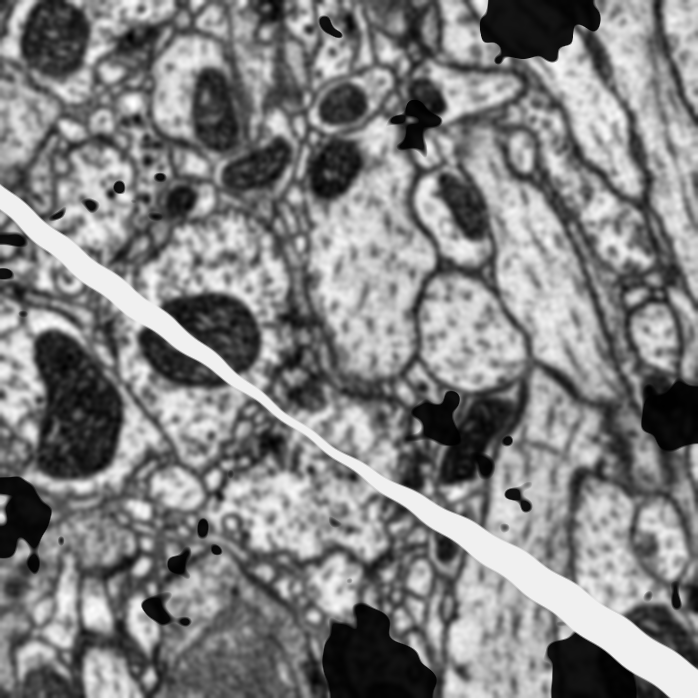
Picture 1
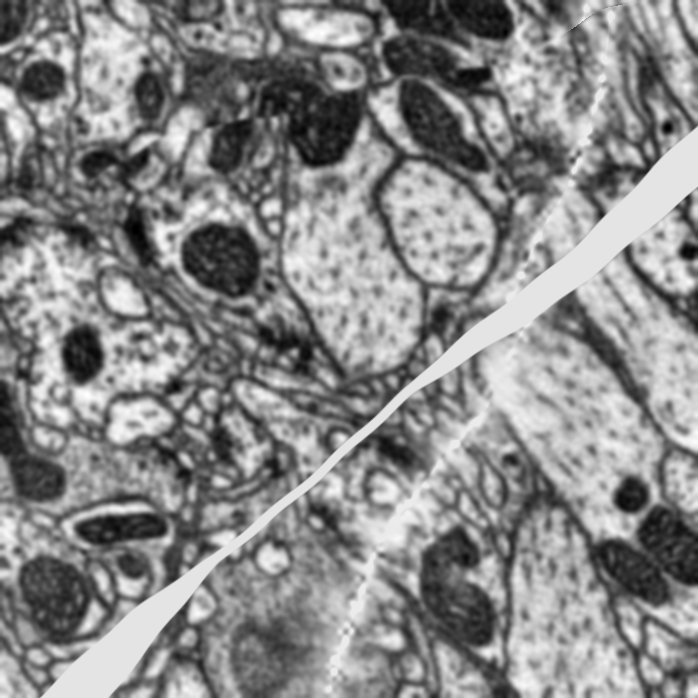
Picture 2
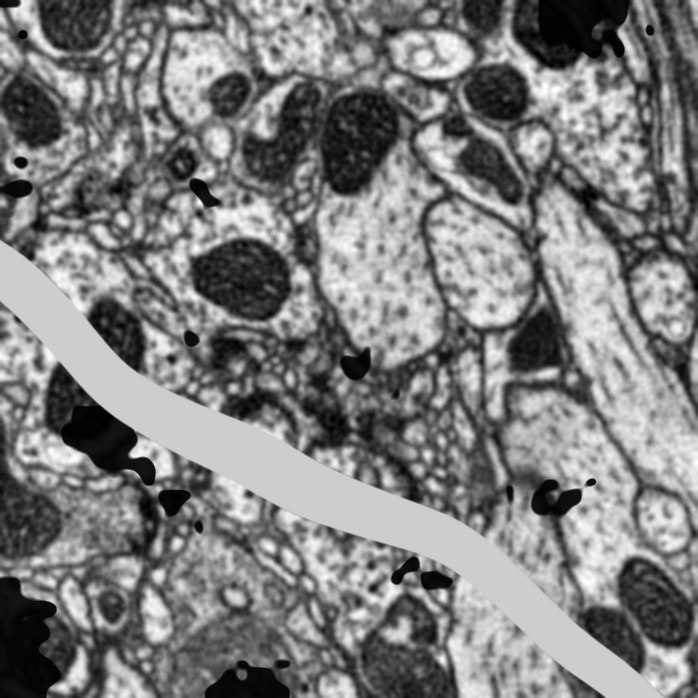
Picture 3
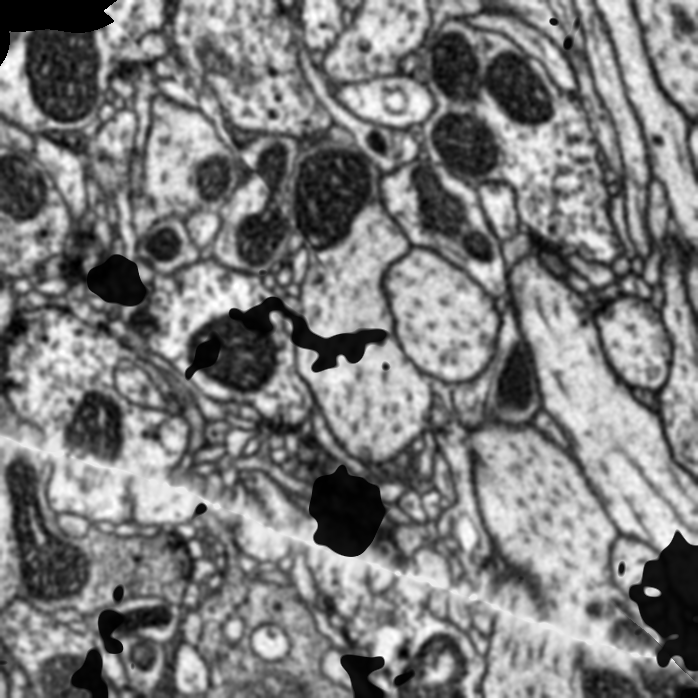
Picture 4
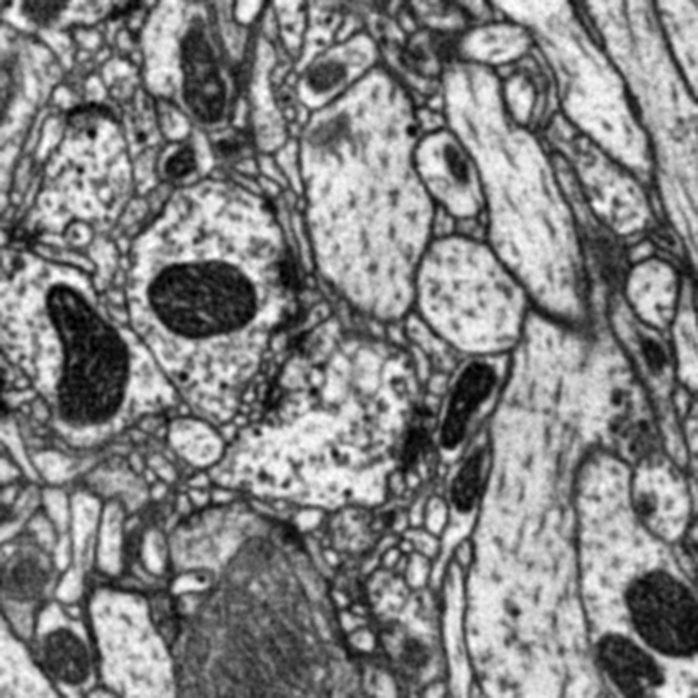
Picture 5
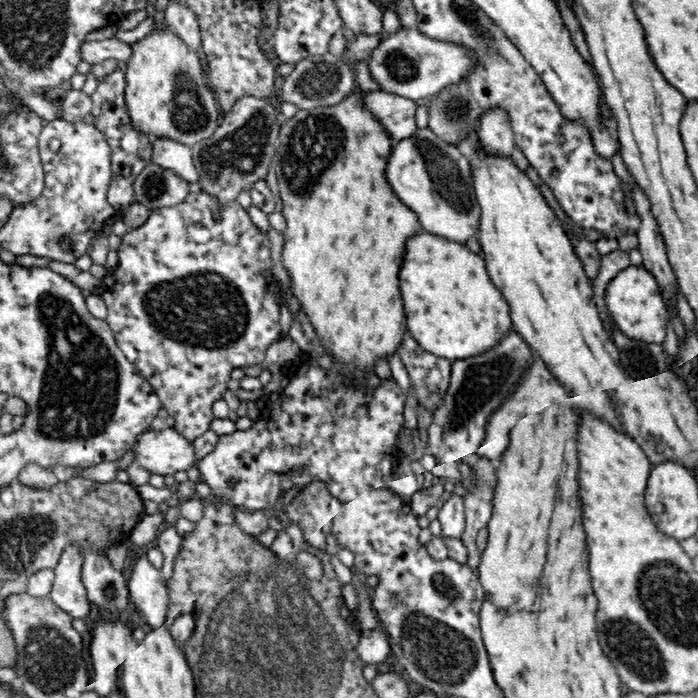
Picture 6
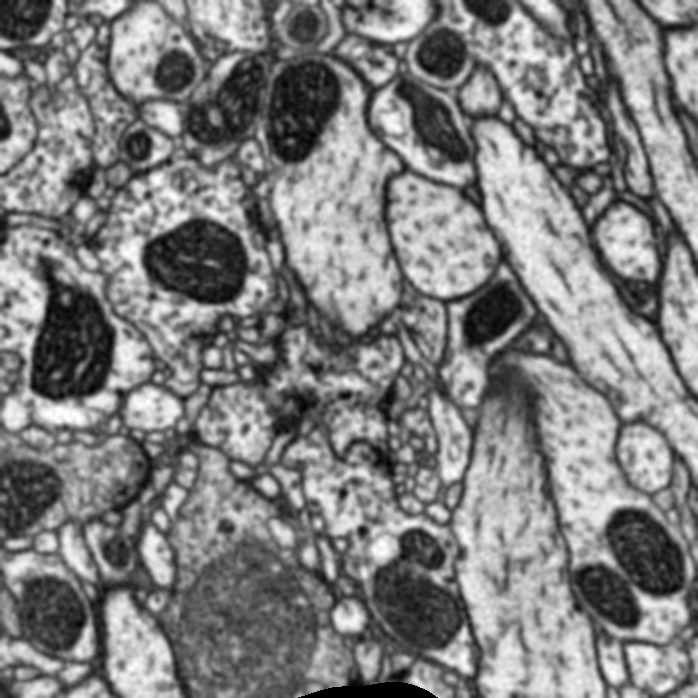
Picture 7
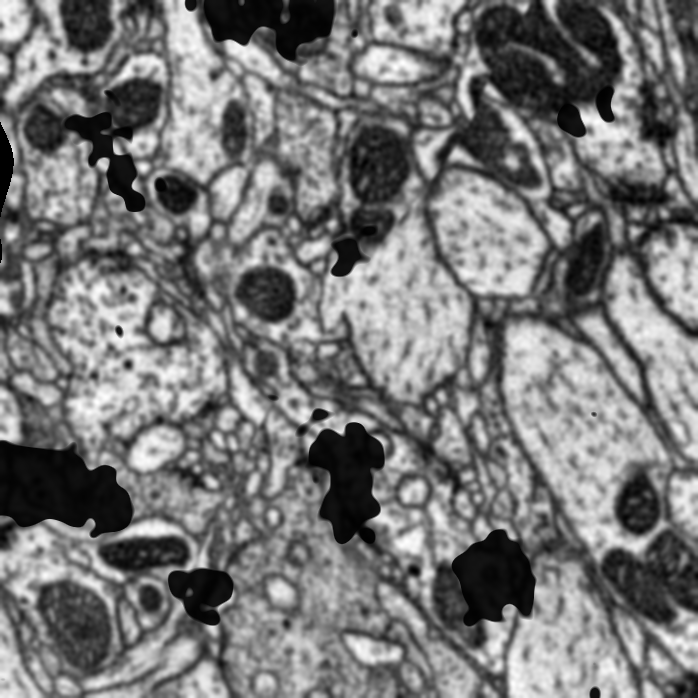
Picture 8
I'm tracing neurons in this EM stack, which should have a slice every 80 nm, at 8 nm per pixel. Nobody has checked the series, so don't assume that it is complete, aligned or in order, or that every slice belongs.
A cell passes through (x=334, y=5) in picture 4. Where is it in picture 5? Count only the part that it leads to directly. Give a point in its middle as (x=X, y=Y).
(x=324, y=8)

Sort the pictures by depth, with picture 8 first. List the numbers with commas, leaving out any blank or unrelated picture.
8, 2, 4, 3, 7, 6, 1, 5

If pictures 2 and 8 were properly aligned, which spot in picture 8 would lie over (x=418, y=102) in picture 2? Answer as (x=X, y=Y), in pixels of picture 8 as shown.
(x=483, y=119)

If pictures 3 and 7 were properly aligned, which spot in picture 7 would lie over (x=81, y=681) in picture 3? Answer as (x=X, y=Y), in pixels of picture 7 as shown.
(x=95, y=641)

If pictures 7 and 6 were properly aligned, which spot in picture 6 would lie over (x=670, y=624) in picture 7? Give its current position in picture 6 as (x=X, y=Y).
(x=693, y=674)

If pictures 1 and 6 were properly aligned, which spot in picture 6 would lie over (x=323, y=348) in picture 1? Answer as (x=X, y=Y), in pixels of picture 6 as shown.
(x=310, y=316)

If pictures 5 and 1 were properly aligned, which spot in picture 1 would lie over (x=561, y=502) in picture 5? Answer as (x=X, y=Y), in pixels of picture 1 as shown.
(x=561, y=538)

